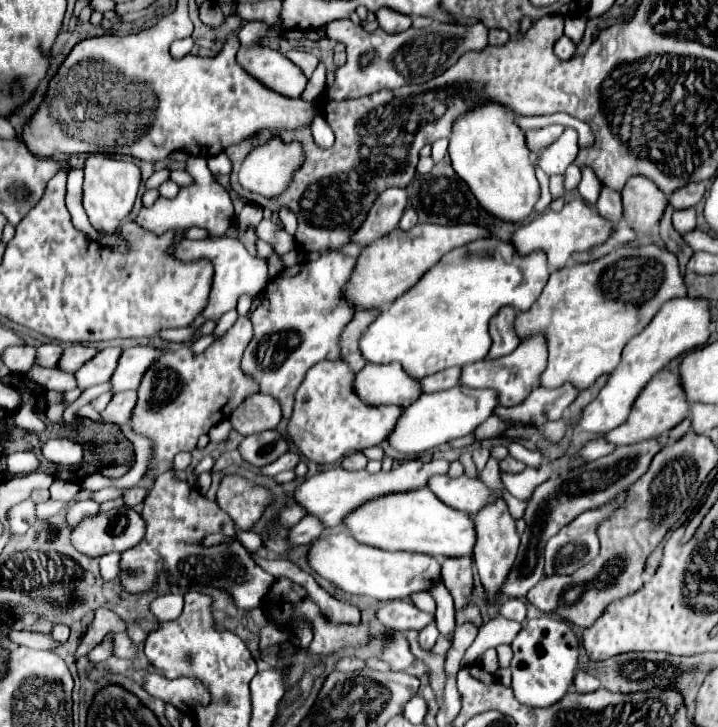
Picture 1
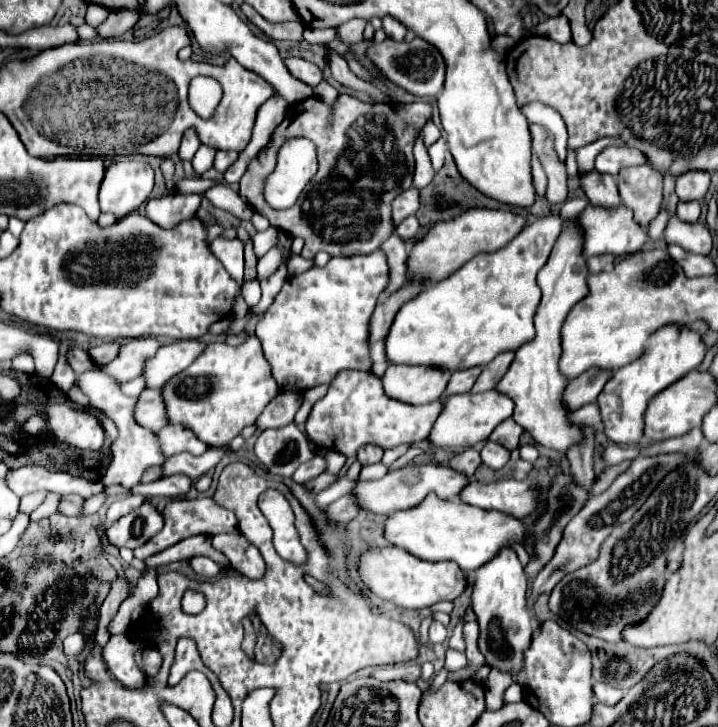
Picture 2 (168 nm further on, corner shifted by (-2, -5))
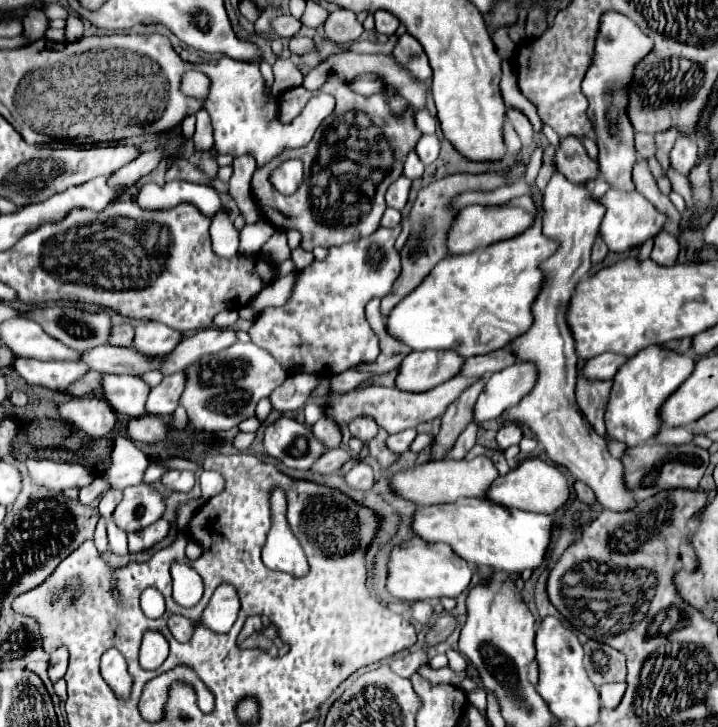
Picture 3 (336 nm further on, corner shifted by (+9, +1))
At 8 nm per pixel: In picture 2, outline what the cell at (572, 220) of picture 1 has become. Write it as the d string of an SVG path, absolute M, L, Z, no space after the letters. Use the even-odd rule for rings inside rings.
M589 205L583 213L579 213L579 225L585 229L585 245L583 245L583 255L601 255L601 253L611 253L611 255L631 255L641 251L647 243L647 229L635 223L633 211L625 205L605 209L605 207L593 207Z

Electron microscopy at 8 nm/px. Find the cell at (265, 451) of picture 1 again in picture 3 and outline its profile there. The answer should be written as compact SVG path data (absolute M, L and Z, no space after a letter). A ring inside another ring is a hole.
M286 415L278 417L264 429L264 451L290 469L308 469L322 453L324 445L312 431Z

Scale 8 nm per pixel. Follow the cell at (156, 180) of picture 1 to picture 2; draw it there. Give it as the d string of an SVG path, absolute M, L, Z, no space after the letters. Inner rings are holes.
M187 129L183 135L183 143L179 147L179 157L183 161L191 161L195 151L199 149L199 145L201 145L201 141L199 141L199 135L195 133L195 129Z

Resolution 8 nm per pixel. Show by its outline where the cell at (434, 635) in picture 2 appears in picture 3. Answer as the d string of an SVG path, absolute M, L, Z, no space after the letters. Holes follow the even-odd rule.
M416 601L416 603L412 603L412 617L418 623L426 625L430 621L430 617L432 617L432 607L428 603L424 603L424 601Z

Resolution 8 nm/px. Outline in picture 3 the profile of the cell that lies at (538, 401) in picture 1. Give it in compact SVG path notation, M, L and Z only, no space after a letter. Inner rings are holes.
M602 353L592 359L588 359L582 367L584 377L596 377L596 381L608 381L614 377L618 367L626 361L626 357L616 353Z

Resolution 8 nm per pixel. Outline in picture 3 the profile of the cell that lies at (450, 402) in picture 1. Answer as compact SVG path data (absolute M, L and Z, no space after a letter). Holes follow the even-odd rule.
M522 361L500 373L492 373L474 405L472 423L480 425L484 421L498 419L504 409L514 407L532 389L534 381L536 367L532 363L526 365Z

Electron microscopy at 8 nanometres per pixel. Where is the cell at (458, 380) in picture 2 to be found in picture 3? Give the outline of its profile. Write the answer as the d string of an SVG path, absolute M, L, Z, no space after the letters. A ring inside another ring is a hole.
M498 349L486 355L476 355L476 357L468 357L464 361L464 365L460 367L462 377L482 377L482 375L492 375L496 371L506 369L508 365L514 365L516 359L512 355L510 349Z

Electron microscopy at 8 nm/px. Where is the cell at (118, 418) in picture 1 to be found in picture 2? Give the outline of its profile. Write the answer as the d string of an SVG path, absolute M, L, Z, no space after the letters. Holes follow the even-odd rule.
M163 389L143 391L135 409L135 417L139 419L139 423L143 423L143 427L151 427L153 431L163 429L169 423L167 407L163 401Z

